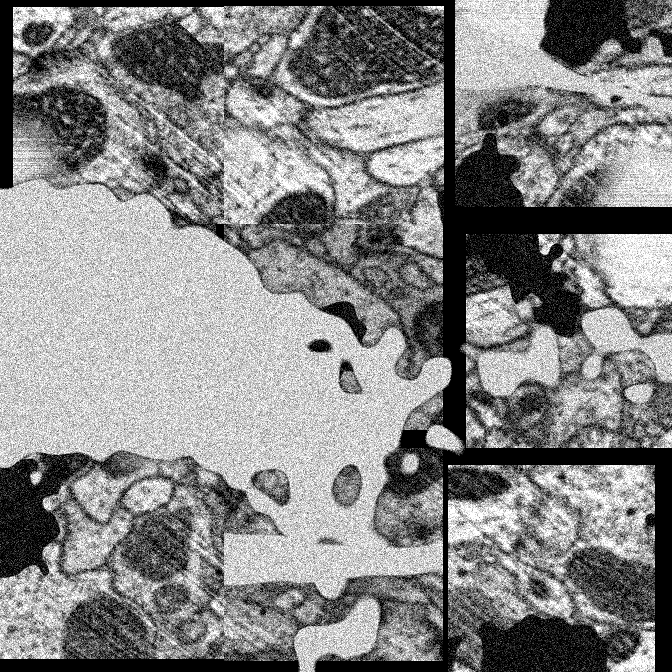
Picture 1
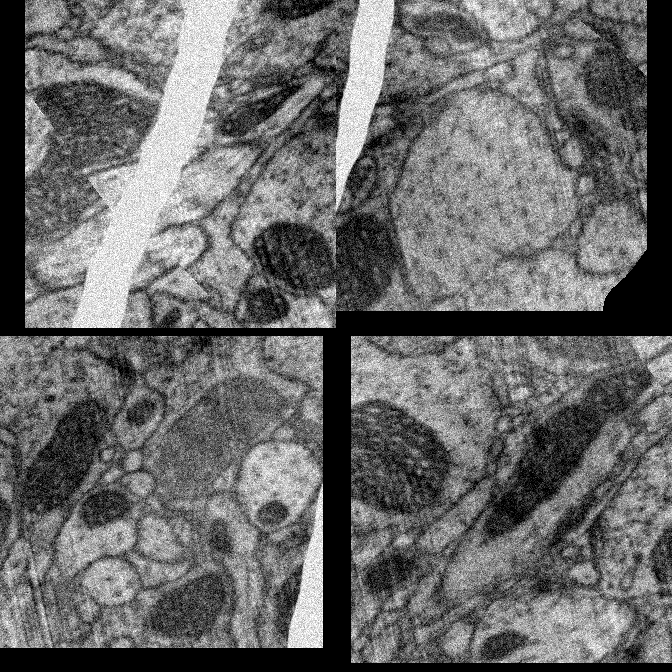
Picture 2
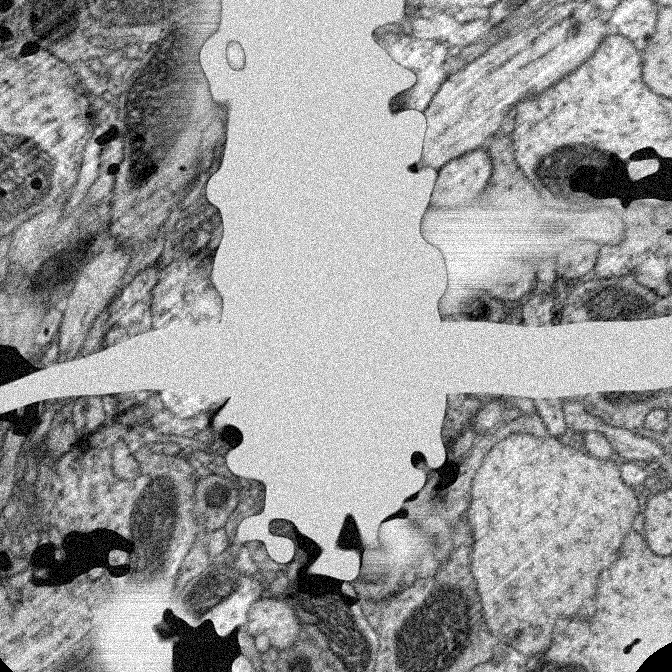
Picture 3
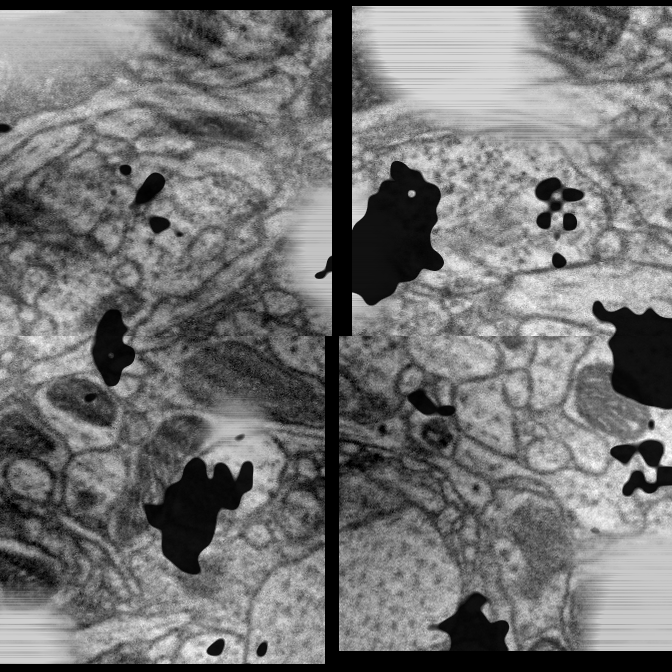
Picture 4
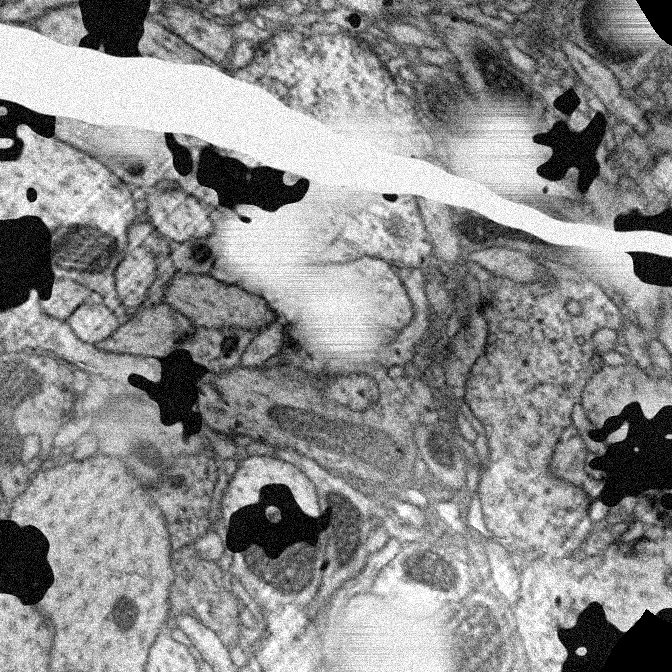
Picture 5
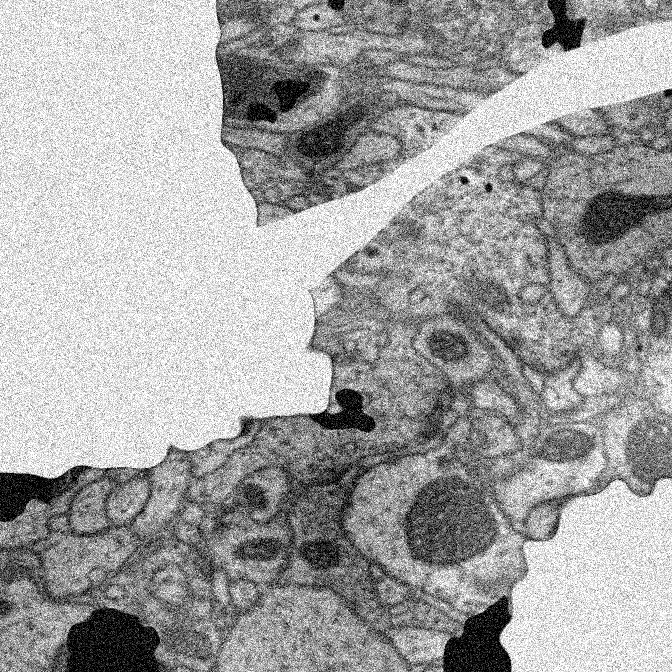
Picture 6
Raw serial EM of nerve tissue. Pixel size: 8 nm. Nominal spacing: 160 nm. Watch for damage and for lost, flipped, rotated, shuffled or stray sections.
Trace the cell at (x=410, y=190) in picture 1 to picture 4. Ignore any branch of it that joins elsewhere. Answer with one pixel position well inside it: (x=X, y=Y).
(x=517, y=344)

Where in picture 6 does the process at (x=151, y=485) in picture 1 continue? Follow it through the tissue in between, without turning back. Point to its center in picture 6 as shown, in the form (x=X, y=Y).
(x=126, y=500)

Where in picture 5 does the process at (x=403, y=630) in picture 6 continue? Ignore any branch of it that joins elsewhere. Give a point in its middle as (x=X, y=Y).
(x=214, y=652)

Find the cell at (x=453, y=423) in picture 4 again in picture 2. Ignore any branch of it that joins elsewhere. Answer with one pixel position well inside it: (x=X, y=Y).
(x=429, y=16)

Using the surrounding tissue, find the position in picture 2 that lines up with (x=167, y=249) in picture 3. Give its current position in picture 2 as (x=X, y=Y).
(x=527, y=570)

